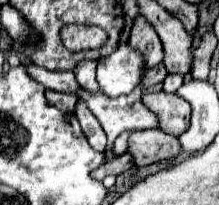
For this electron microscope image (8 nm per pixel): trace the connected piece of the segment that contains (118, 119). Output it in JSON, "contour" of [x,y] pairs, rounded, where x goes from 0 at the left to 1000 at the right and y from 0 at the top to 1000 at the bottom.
{"contour":[[[635,429],[607,439],[580,468],[498,478],[461,449],[370,463],[397,488],[406,537],[434,556],[470,634],[489,644],[489,722],[475,741],[484,785],[521,771],[516,683],[553,644],[607,644],[607,634],[662,634],[662,624],[726,624],[717,566],[635,488]]]}

